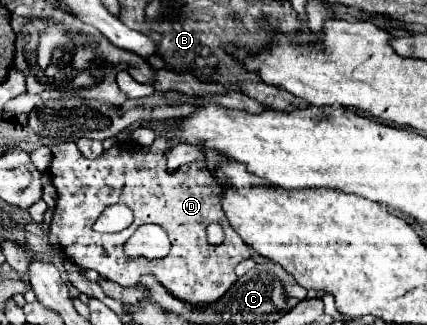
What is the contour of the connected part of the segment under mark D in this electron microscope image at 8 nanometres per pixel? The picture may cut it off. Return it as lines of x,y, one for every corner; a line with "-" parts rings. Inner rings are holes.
156,138
150,148
116,144
102,156
88,160
80,154
74,142
50,146
50,178
58,190
58,204
50,224
50,232
60,238
64,254
84,270
96,270
102,278
108,278
124,288
138,286
142,276
152,274
174,298
194,306
210,306
218,302
228,288
236,282
236,264
250,258
248,246
230,228
220,204
222,188
218,180
208,172
206,162
194,162
180,166
178,170
166,168
164,150
168,142
-
110,204
126,204
134,212
134,222
116,234
100,234
92,230
92,224
-
220,222
226,240
220,246
206,242
206,226
-
142,224
158,224
170,238
170,254
162,260
136,258
128,260
122,252
124,242

